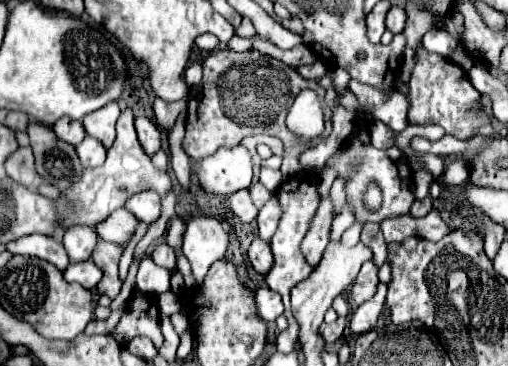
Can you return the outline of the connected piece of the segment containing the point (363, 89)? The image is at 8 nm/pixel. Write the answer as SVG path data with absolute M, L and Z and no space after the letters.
M349 80L349 90L355 94L361 106L373 110L373 116L385 122L393 132L401 132L407 126L407 100L401 92L393 90L393 94L381 92L369 84L361 84L357 80Z

